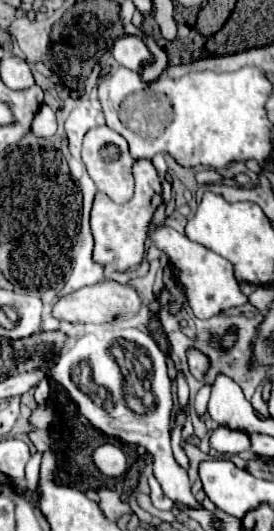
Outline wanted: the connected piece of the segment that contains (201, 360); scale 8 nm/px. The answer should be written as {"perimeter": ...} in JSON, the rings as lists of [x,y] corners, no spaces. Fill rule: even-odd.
{"perimeter":[[[187,348],[187,362],[189,362],[189,370],[197,380],[205,380],[205,374],[211,366],[211,360],[207,358],[207,354],[203,354],[199,348]]]}

